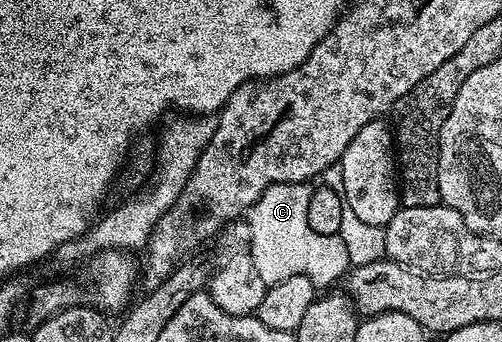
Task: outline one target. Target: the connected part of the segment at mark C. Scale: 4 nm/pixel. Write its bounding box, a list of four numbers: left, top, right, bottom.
[246,183,352,290]

